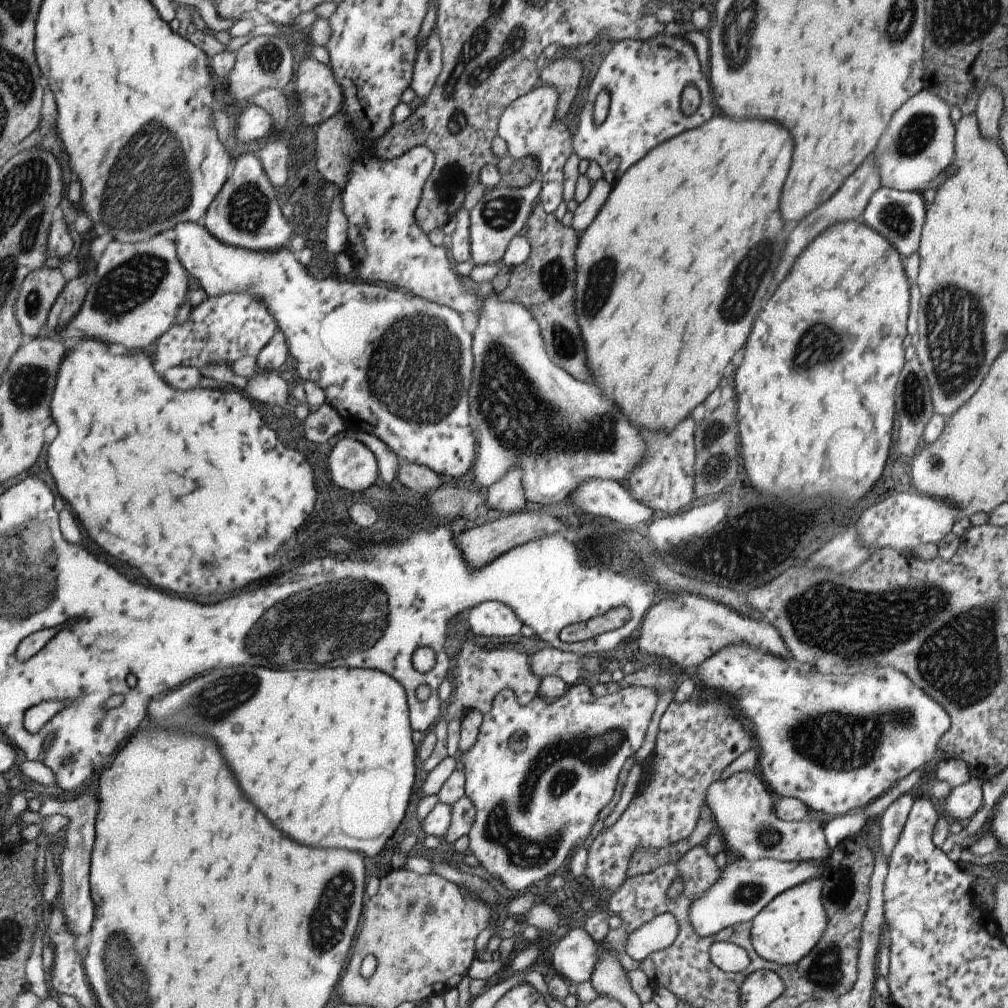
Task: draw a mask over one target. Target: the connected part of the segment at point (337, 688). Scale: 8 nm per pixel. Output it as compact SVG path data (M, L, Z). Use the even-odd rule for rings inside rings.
M238 666L238 668L224 668L224 670L212 670L208 674L202 674L198 678L188 680L180 688L172 690L160 700L148 702L148 716L158 726L174 726L174 728L186 728L190 732L202 734L202 736L214 736L218 746L222 748L222 756L226 758L228 766L236 774L244 794L258 806L262 812L290 838L294 838L300 844L306 846L332 846L332 848L348 848L362 852L364 856L372 856L382 852L384 845L397 830L406 816L410 796L414 790L416 780L416 748L412 741L413 728L409 718L409 703L405 689L400 682L391 678L388 674L375 669L358 668L330 668L318 667L315 670L268 670L268 668L252 668L252 666Z

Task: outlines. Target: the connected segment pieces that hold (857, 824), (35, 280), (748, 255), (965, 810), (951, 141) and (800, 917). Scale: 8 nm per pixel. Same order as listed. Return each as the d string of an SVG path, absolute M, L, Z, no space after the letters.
M856 810L844 815L839 815L830 820L823 829L826 843L831 850L836 849L836 846L844 840L855 838L863 832L868 818L862 810Z
M60 258L58 268L44 266L24 278L15 303L15 318L22 334L34 338L44 333L49 311L67 284L61 272L64 262Z
M714 116L700 128L682 132L679 136L665 141L636 162L614 184L606 203L586 231L579 236L575 253L575 310L577 322L585 343L587 365L596 383L607 398L610 398L636 428L645 427L650 431L672 431L684 421L699 404L705 402L710 392L720 384L726 366L732 356L746 344L752 330L754 318L768 298L768 290L774 282L776 266L782 259L788 236L784 232L784 220L780 214L780 194L786 182L794 140L790 132L770 120L730 120L728 116Z
M972 777L968 782L953 788L941 805L941 818L950 822L967 822L983 807L982 781Z
M925 88L922 92L910 98L894 112L888 128L880 136L878 146L872 154L881 187L922 194L924 187L930 181L935 180L942 170L949 168L955 154L955 126L952 124L950 108L946 105L945 100L933 94L932 91L926 91Z
M812 878L774 898L752 921L751 944L766 961L778 965L796 965L818 943L827 926L827 915L822 903L822 882Z

